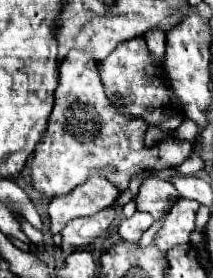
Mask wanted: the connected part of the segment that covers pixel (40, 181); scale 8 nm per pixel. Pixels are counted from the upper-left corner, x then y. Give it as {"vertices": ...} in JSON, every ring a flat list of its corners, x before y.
{"vertices":[[70,50,60,66,62,70,60,84,56,88,54,110,30,164,32,184,44,192,44,198,52,198,54,194,68,194,72,188,86,182,92,172,104,172,106,168,114,170,106,172,106,178,120,192,124,192,132,176,178,168,194,152,194,142,178,138,168,138,154,146,146,146,144,136,150,124,146,124,144,118,126,118,110,102,98,76,96,60,86,50]]}

